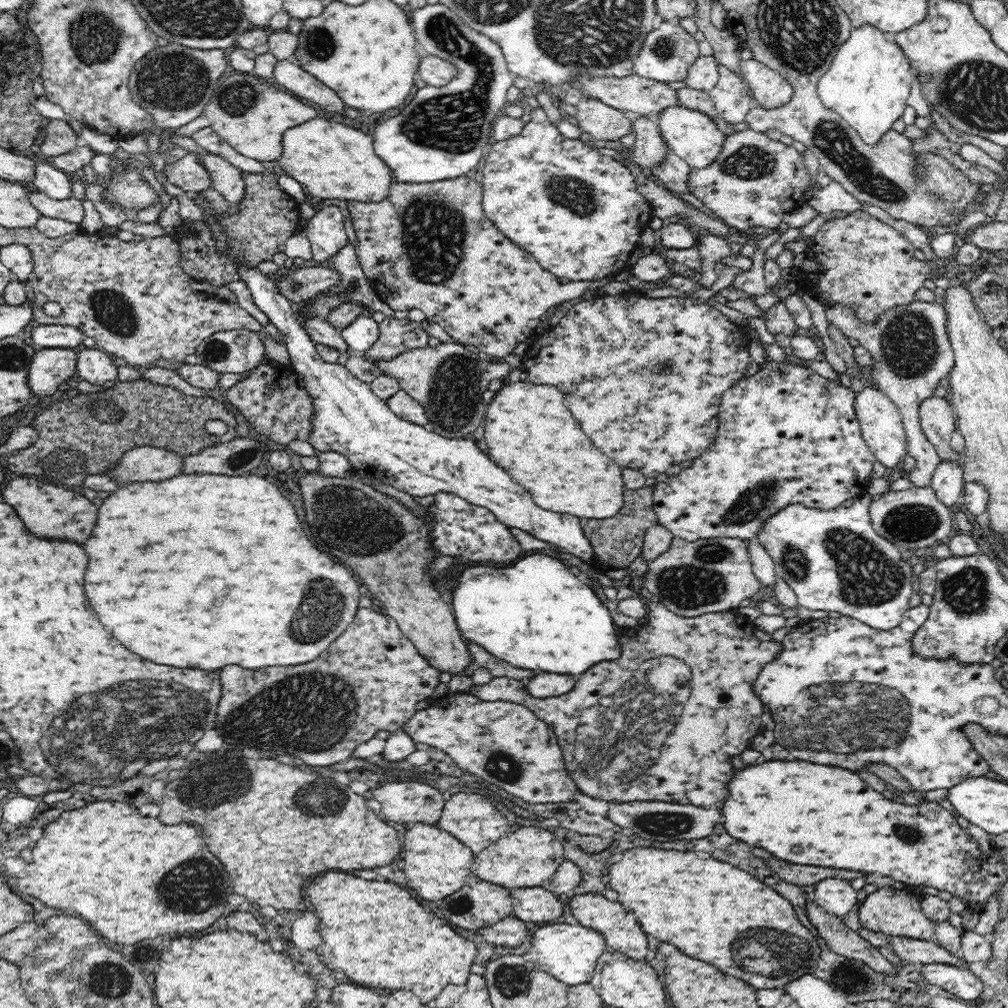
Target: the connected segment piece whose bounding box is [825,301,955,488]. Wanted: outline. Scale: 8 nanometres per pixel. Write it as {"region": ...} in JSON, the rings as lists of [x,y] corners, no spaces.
{"region":[[[914,301],[909,305],[900,305],[887,310],[871,325],[860,323],[856,313],[842,305],[826,305],[825,314],[827,321],[834,325],[842,335],[846,336],[847,339],[856,338],[874,357],[874,366],[868,369],[869,377],[873,381],[873,385],[885,396],[888,396],[890,401],[898,407],[903,421],[903,428],[906,432],[908,455],[911,455],[914,459],[915,466],[908,471],[906,477],[911,481],[914,488],[930,487],[933,474],[941,460],[939,454],[936,453],[936,449],[934,449],[934,445],[923,434],[918,408],[924,400],[933,396],[934,389],[939,385],[940,379],[952,371],[955,362],[953,350],[948,340],[948,333],[946,333],[944,306],[933,302]]]}

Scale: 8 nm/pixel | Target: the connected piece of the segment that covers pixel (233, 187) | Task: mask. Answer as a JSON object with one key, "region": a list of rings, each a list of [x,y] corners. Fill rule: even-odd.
{"region":[[[217,155],[202,156],[201,163],[209,172],[211,187],[222,193],[228,203],[239,206],[245,195],[241,170]]]}

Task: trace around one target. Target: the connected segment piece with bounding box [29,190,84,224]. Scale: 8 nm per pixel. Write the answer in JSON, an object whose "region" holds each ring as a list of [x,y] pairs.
{"region":[[[31,190],[29,191],[29,199],[40,211],[41,216],[59,218],[74,224],[78,224],[84,218],[82,203],[75,197],[70,196],[70,198],[56,200],[43,192]]]}

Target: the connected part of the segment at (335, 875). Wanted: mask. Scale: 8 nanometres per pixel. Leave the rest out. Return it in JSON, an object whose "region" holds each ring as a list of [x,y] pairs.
{"region":[[[326,872],[324,876],[308,884],[306,894],[320,918],[320,950],[330,970],[340,970],[346,974],[348,980],[362,986],[390,990],[412,990],[416,986],[416,976],[420,976],[420,984],[430,978],[432,999],[440,992],[442,984],[466,984],[471,974],[470,966],[474,964],[474,958],[479,953],[477,946],[458,936],[444,920],[436,918],[432,912],[426,912],[424,906],[398,884],[362,880],[342,872]]]}

